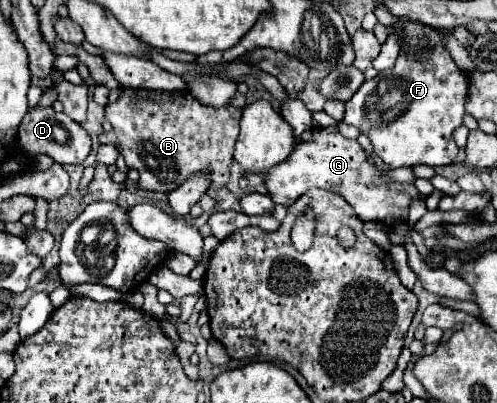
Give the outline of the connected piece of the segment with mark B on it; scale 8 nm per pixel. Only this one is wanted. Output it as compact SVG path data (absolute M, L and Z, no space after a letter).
M56 39L54 49L58 55L76 55L86 67L96 83L118 91L118 101L106 107L106 119L112 123L112 131L100 135L100 143L116 145L122 153L126 165L140 173L138 187L152 193L170 193L180 187L190 175L198 175L208 167L210 187L224 187L230 179L232 153L238 137L240 109L232 105L226 107L206 107L198 103L188 91L150 91L120 87L112 71L106 67L102 57L94 57L84 49L78 49L62 39Z

